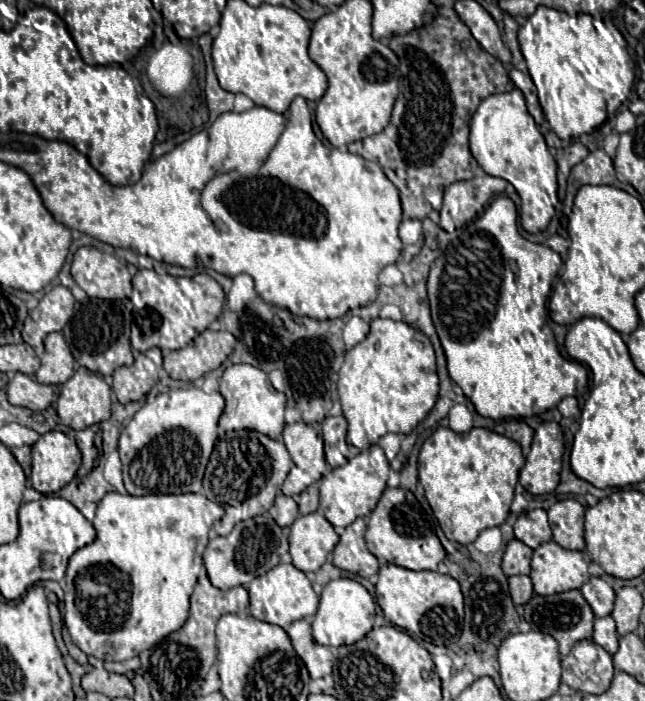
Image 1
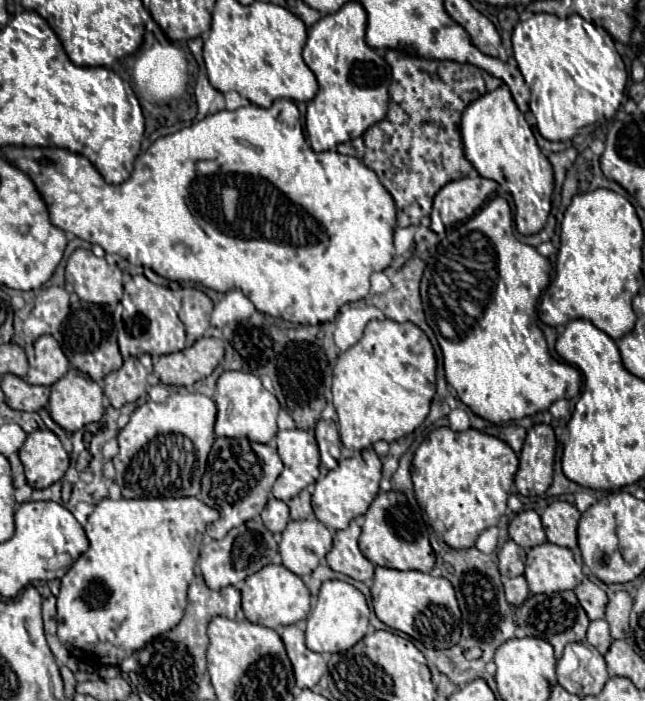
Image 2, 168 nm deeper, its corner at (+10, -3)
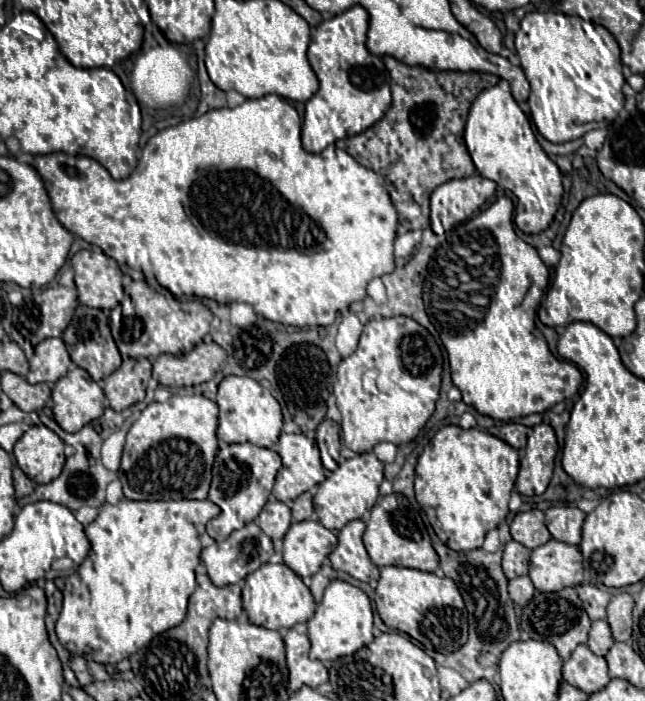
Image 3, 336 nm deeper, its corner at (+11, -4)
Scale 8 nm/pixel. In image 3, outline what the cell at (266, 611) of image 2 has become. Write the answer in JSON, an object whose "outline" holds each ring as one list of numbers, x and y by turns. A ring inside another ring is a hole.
{"outline":[[265,563,257,571,249,573,243,581,243,609,247,611,249,621,255,625,267,629,289,629,313,617,315,601,309,587,285,563]]}

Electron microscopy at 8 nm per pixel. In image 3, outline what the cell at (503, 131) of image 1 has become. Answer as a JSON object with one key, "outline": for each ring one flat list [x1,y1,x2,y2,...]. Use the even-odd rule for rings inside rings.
{"outline":[[505,79,485,89,473,101,465,127,465,145,473,157,477,171,483,177,495,181,501,189,509,189,517,195,515,225,523,233,545,231,561,205,561,171,537,143,531,123,513,99,509,83]]}

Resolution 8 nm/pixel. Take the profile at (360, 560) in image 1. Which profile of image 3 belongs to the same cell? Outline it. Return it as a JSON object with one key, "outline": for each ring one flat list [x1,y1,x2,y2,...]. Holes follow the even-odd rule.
{"outline":[[351,521,339,531,339,545,333,549,329,555,329,561,333,569,345,571,351,577,359,581,369,581,373,563,363,547,361,535,365,533,365,523,363,521]]}

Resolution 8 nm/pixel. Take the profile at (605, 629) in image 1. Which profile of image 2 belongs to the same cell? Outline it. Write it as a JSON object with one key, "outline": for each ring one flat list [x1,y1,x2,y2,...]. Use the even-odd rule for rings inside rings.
{"outline":[[592,620,588,626,588,634,586,634,586,644,594,646,600,654,606,654,610,644,612,644,612,636,608,630,606,620]]}

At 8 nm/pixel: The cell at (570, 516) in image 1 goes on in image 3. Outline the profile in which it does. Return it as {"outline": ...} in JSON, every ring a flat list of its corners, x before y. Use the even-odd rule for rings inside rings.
{"outline":[[549,507,545,511,545,523,549,533,563,543,579,545,581,541,581,525,585,521,585,513,579,507]]}

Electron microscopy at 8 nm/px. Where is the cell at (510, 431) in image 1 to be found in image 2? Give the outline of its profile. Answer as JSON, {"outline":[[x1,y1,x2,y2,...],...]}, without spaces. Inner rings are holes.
{"outline":[[508,424,508,426,488,426,484,432,500,438,514,452,520,452,520,448,524,444,524,436,526,436,526,430,522,426,516,426,516,424]]}

